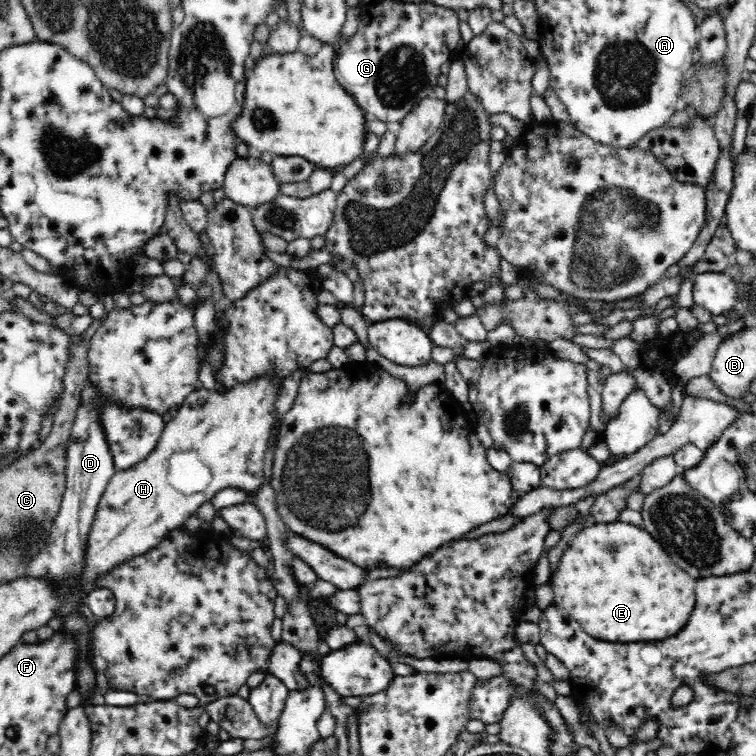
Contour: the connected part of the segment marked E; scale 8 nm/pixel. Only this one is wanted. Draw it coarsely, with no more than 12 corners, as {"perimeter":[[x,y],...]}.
{"perimeter":[[596,523],[550,581],[604,642],[676,636],[696,580],[644,529]]}

